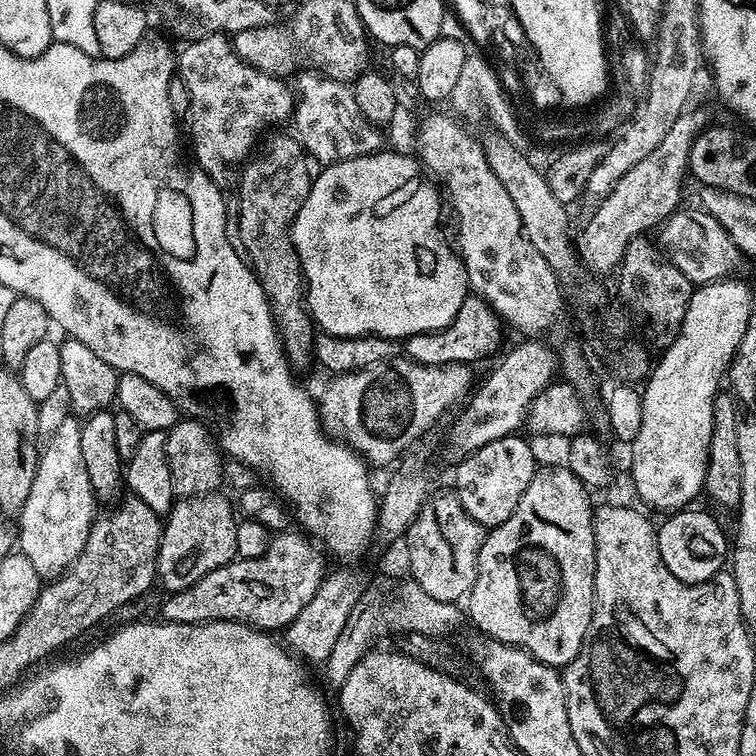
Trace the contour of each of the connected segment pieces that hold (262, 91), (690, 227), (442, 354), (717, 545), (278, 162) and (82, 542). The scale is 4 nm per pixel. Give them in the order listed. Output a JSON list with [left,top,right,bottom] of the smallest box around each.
[[178,34,294,178],[658,210,742,285],[402,294,502,367],[656,510,730,584],[238,130,314,370],[18,415,98,578]]

